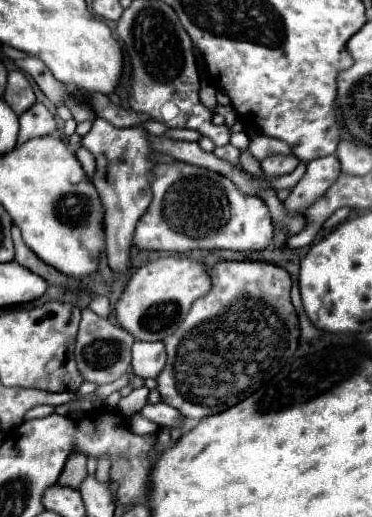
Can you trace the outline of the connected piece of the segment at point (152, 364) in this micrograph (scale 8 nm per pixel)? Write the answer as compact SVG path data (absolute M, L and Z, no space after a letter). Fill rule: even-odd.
M136 342L132 346L132 370L142 378L154 378L164 368L162 342Z

